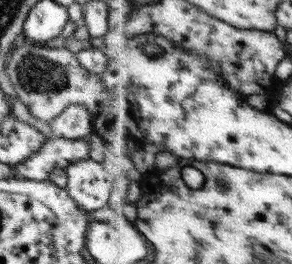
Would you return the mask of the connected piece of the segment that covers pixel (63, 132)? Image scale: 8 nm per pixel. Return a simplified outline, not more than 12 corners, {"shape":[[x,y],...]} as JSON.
{"shape":[[83,106],[67,107],[49,121],[53,137],[93,136],[94,116]]}

